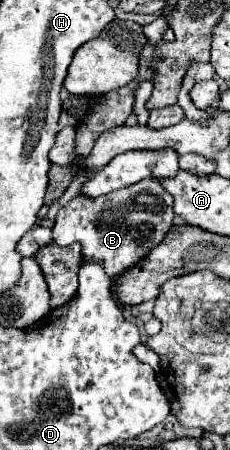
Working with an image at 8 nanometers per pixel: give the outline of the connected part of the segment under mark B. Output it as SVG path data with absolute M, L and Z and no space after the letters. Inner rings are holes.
M144 178L132 186L114 190L98 198L74 198L62 206L54 222L54 242L82 244L82 254L88 260L102 260L106 274L114 280L124 270L140 262L164 234L170 230L174 218L172 196L162 188L156 178Z

